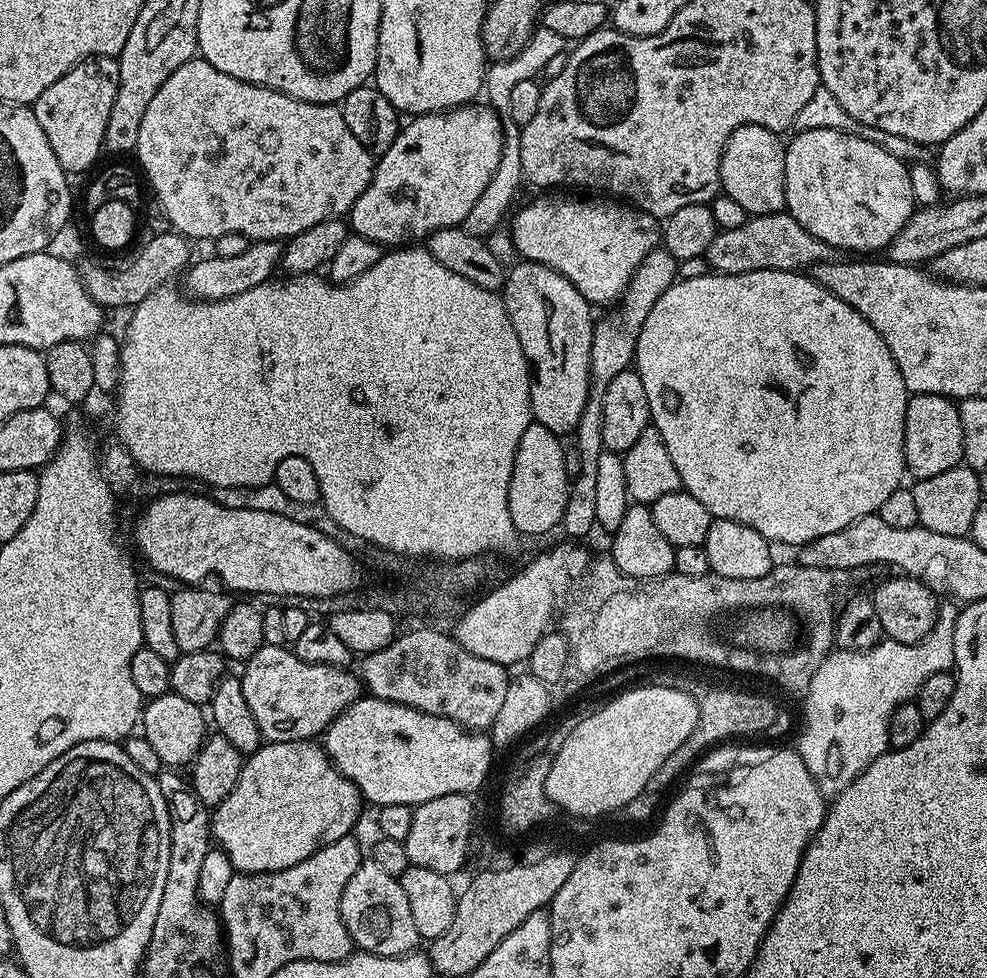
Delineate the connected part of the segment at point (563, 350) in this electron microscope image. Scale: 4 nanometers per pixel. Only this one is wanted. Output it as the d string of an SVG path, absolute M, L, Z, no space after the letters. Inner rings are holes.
M533 260L513 263L507 269L502 299L506 306L506 314L514 326L514 334L518 334L518 342L522 342L522 350L528 359L532 378L530 406L533 421L546 426L546 430L561 438L567 437L567 432L568 435L575 433L578 420L586 410L588 389L592 383L590 350L594 331L593 305L589 304L586 298L582 298L576 287L565 276L558 274L558 270L542 266Z

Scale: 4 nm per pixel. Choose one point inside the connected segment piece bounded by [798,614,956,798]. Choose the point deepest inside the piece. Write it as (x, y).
(848, 708)

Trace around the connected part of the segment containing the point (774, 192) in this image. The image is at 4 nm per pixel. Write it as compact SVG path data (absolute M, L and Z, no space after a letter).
M753 124L738 126L738 130L734 130L734 134L730 134L728 141L723 144L720 154L718 184L721 184L719 187L723 195L734 198L734 202L738 202L749 216L785 211L785 147L785 141L777 133L766 130L762 126Z

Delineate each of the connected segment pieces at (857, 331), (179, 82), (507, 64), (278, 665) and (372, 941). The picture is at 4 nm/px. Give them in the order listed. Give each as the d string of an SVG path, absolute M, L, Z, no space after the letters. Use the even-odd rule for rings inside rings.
M754 270L733 276L707 275L692 276L689 280L680 278L675 284L671 284L666 290L666 294L662 294L662 298L658 298L658 302L654 302L654 310L650 310L650 314L646 314L646 322L642 322L642 330L636 339L634 370L642 378L642 386L646 386L650 424L651 427L658 430L658 434L662 434L662 442L666 442L666 451L669 452L670 459L674 462L674 470L678 470L681 489L690 493L694 498L698 498L698 502L702 502L702 506L706 506L706 510L710 510L713 518L742 522L746 526L750 526L750 530L758 530L758 534L762 534L762 538L766 538L776 546L779 544L799 546L806 542L814 542L814 538L822 538L822 534L834 534L834 530L842 530L846 526L850 526L850 522L858 522L858 518L877 515L882 502L886 502L886 498L890 498L890 494L894 494L894 490L898 490L902 486L903 480L900 479L906 476L904 435L906 434L906 406L910 393L906 382L902 382L902 370L898 370L898 362L894 362L894 354L890 354L890 346L886 346L886 342L882 342L878 330L874 330L874 326L870 326L870 322L866 322L866 318L862 318L862 314L858 314L858 310L854 310L846 302L842 302L842 298L830 294L830 290L823 288L817 280L812 279L811 275L805 274L803 271Z
M202 58L187 60L162 86L158 94L150 102L146 109L146 115L142 117L142 126L138 130L138 142L136 143L135 159L140 159L139 167L144 167L143 175L146 177L146 184L152 187L164 216L169 220L171 227L179 232L181 236L187 236L189 241L208 240L215 242L222 234L242 234L248 237L249 241L257 240L279 240L287 241L289 237L298 235L304 230L315 226L318 222L326 222L327 219L343 217L351 213L354 202L370 186L374 157L367 152L350 134L350 126L346 126L346 118L343 111L334 104L315 104L314 102L302 102L298 98L290 98L278 90L270 90L262 86L254 86L250 82L242 82L238 78L230 78L230 74L222 74L222 70L214 70L210 62Z
M540 26L533 32L526 46L518 54L506 60L493 61L485 71L484 96L488 106L492 107L496 115L500 117L500 124L503 126L503 148L494 178L490 180L483 195L478 198L462 225L468 233L474 234L476 237L486 238L497 231L520 184L523 185L524 182L521 162L521 125L510 117L511 93L518 83L533 80L541 75L549 59L562 52L565 46L566 41L560 35Z
M270 646L257 650L239 673L242 694L250 705L250 714L258 722L261 737L267 743L298 742L319 737L353 704L361 699L362 681L355 671L321 664L307 664L288 646Z
M362 862L358 870L354 870L354 878L346 882L346 890L342 890L342 922L350 934L353 945L359 951L368 952L371 956L407 956L421 947L418 926L414 926L414 913L410 910L410 901L406 898L406 890L402 890L399 879L386 874L371 862Z

